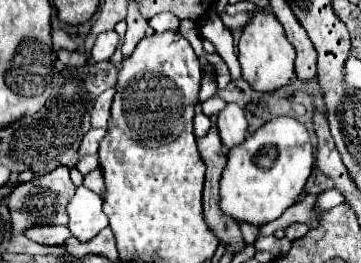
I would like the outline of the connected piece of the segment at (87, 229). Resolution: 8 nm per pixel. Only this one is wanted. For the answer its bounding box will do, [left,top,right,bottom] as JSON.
[68,185,108,241]

